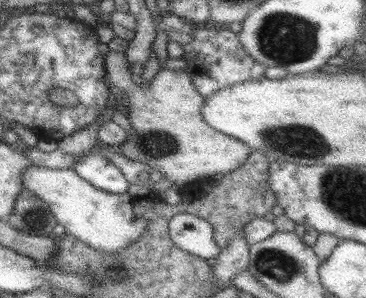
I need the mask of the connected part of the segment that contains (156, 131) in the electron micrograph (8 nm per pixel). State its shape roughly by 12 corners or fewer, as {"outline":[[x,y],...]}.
{"outline":[[185,70],[118,80],[120,145],[182,188],[254,151],[203,115]]}

